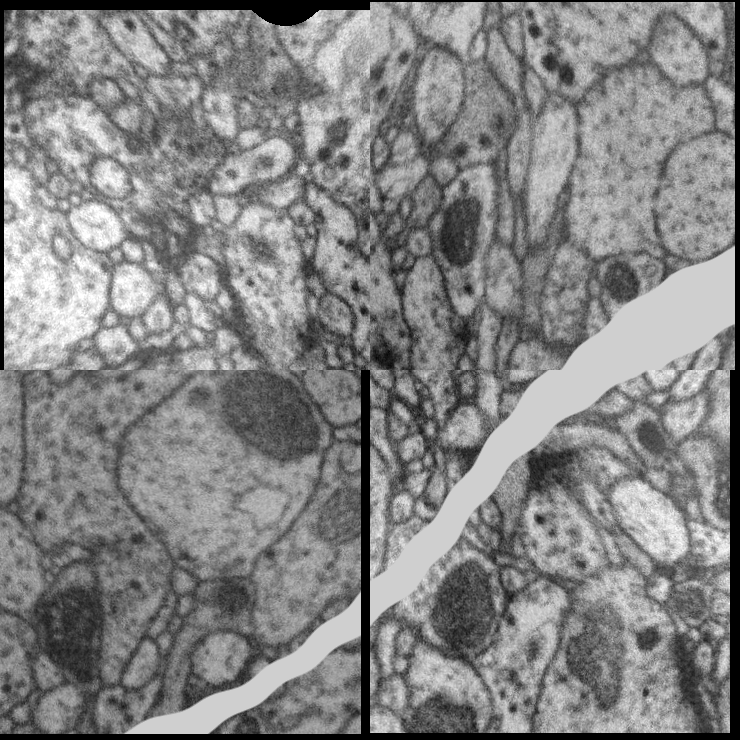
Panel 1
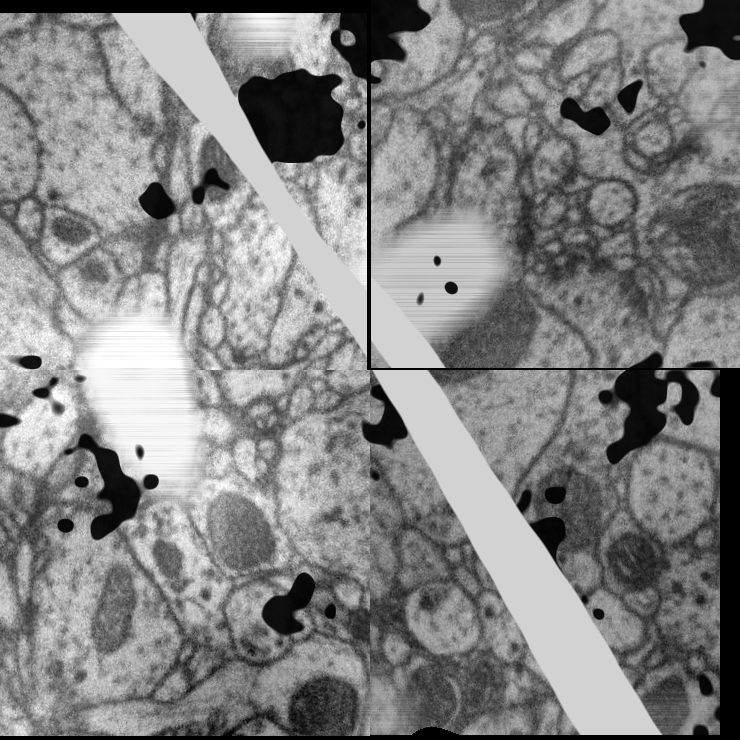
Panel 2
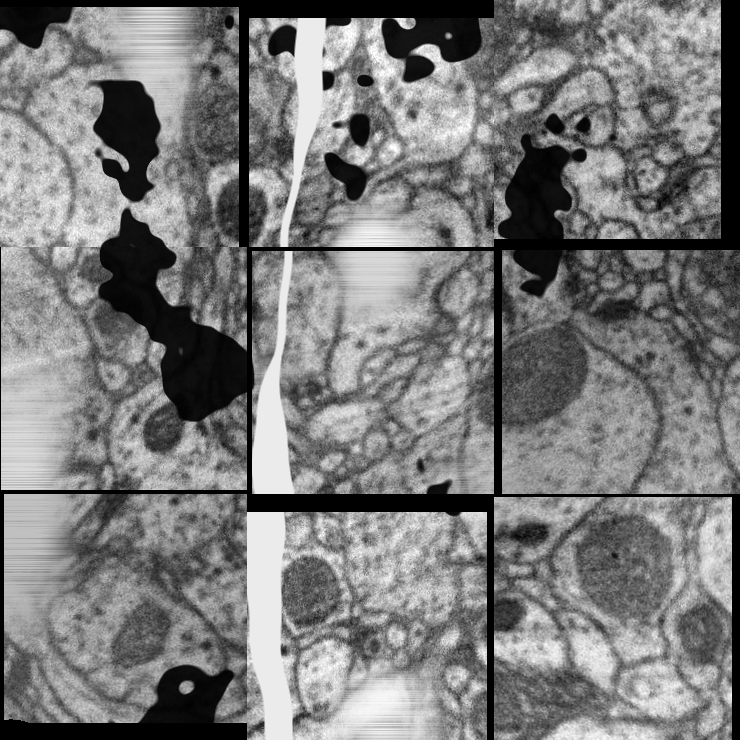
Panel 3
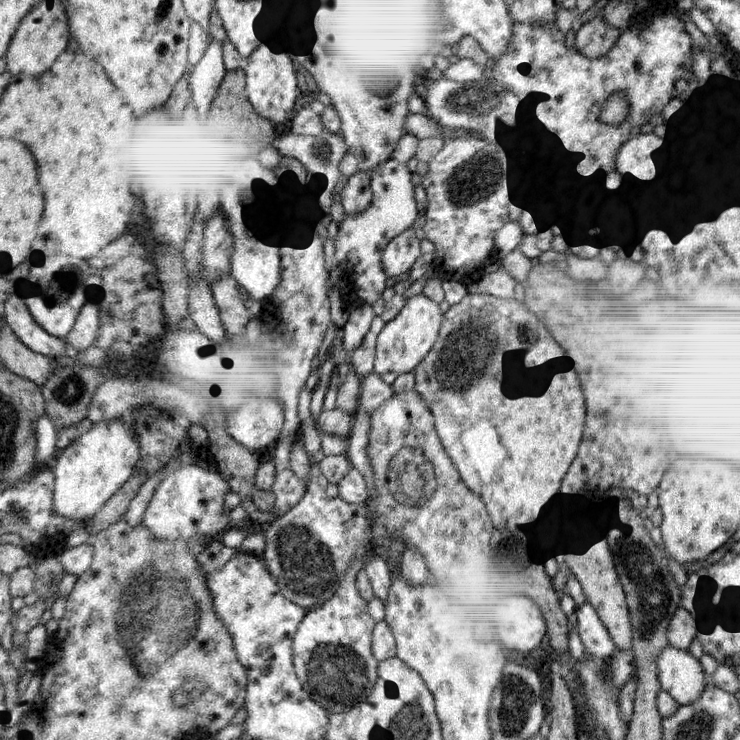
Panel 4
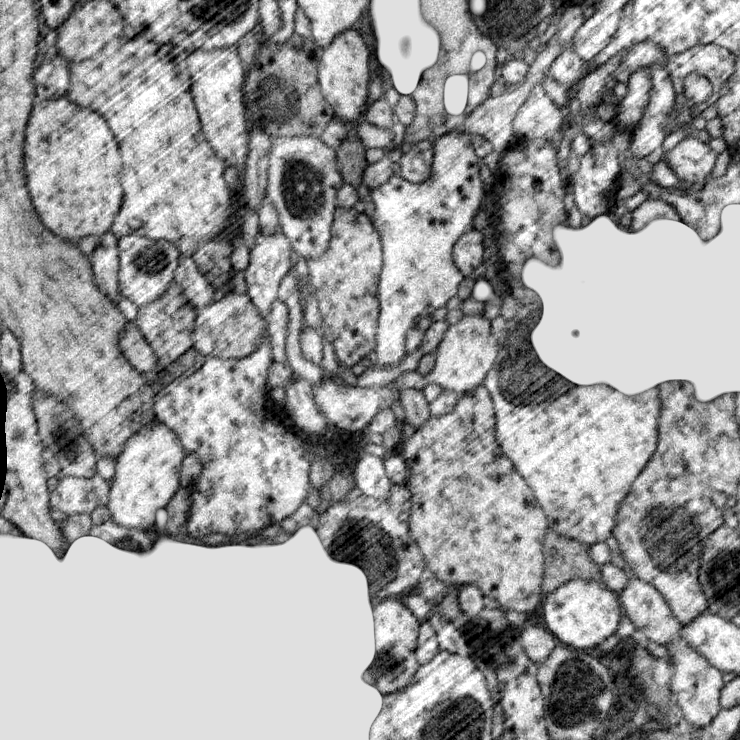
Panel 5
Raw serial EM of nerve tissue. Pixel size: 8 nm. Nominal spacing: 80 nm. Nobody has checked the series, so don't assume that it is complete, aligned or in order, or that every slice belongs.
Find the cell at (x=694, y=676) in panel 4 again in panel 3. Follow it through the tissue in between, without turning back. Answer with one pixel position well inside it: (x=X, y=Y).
(x=657, y=691)

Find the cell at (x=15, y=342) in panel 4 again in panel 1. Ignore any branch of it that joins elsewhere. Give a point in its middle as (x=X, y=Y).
(x=679, y=419)

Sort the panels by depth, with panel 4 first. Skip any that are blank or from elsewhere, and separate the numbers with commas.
4, 1, 5, 2, 3

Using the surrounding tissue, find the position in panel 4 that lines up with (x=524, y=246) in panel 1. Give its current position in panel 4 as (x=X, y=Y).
(x=183, y=236)

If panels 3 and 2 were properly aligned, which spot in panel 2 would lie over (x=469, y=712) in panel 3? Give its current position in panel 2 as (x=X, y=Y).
(x=409, y=690)

